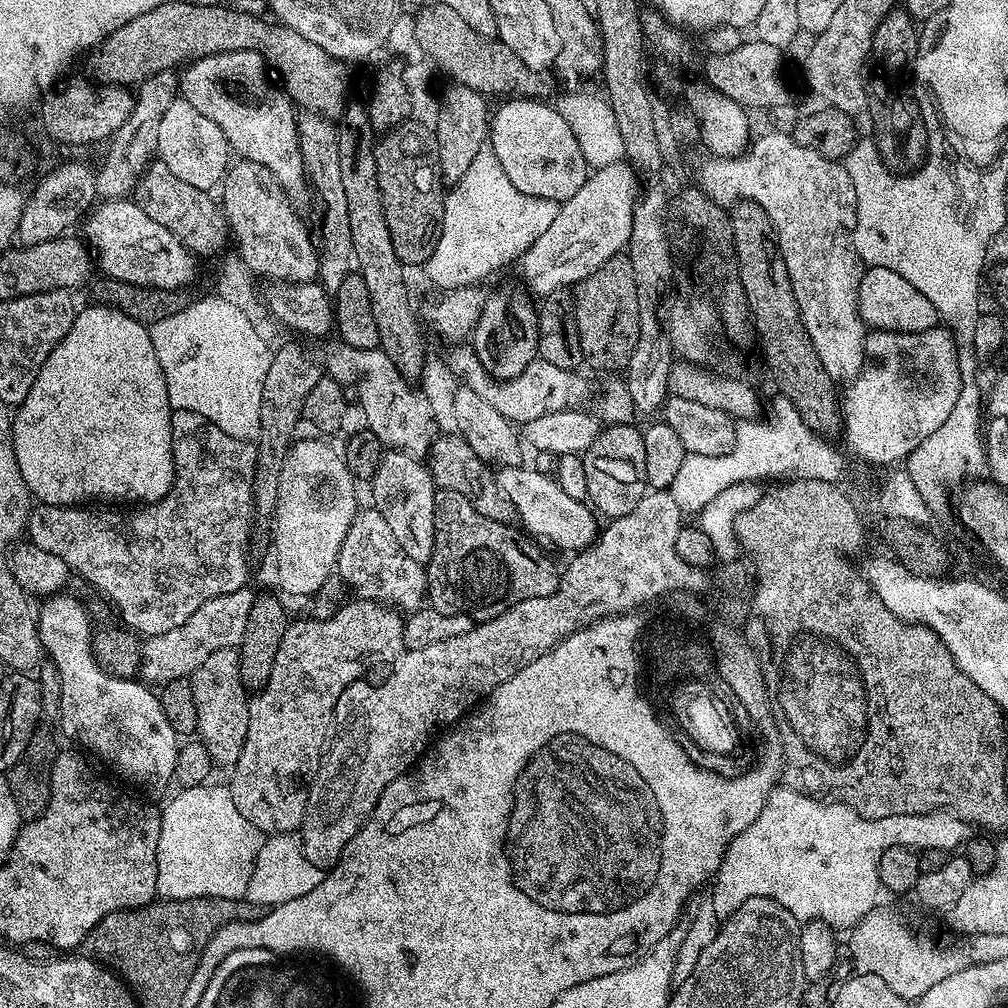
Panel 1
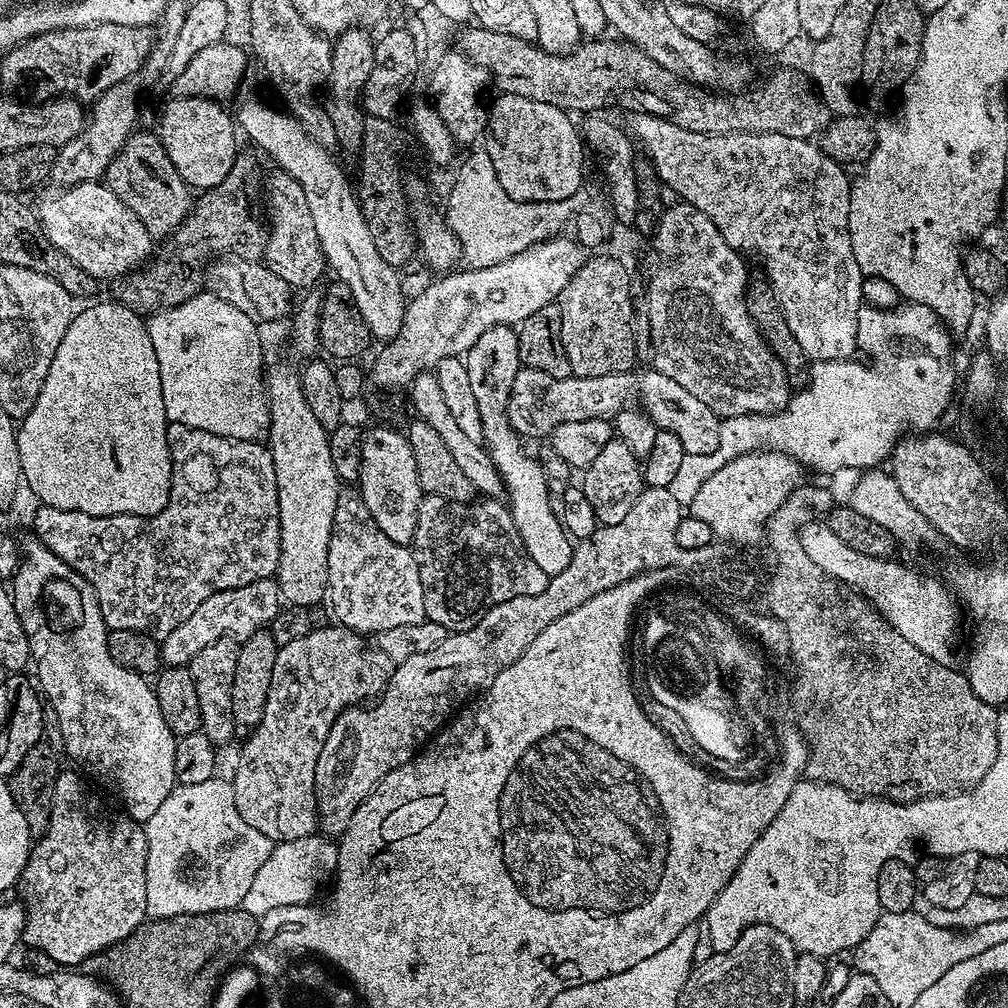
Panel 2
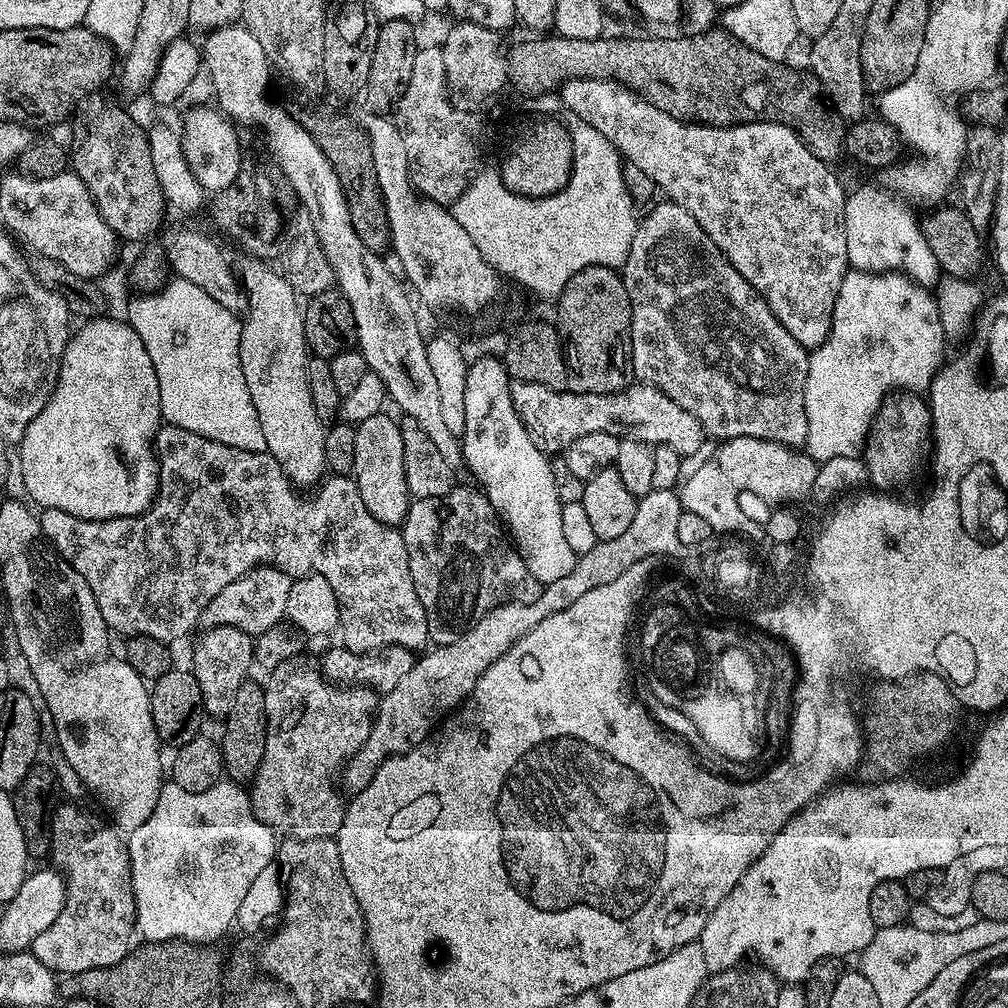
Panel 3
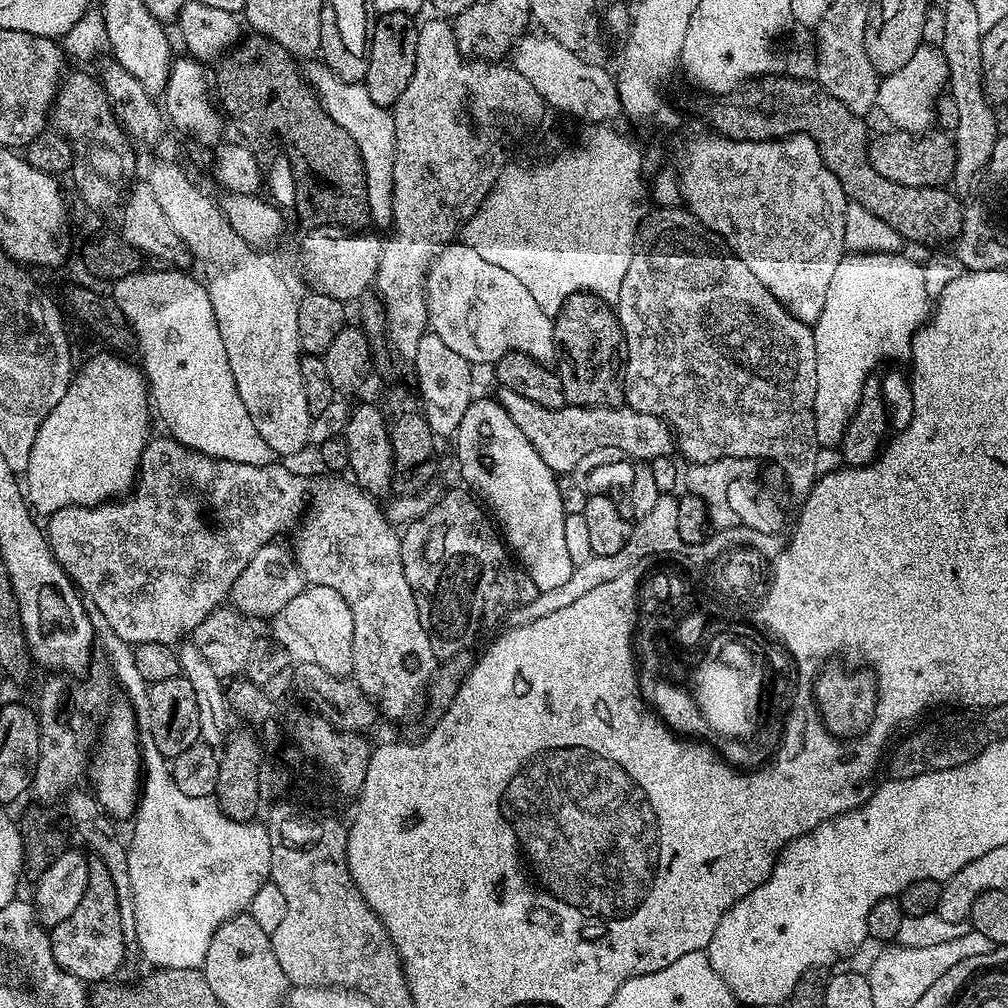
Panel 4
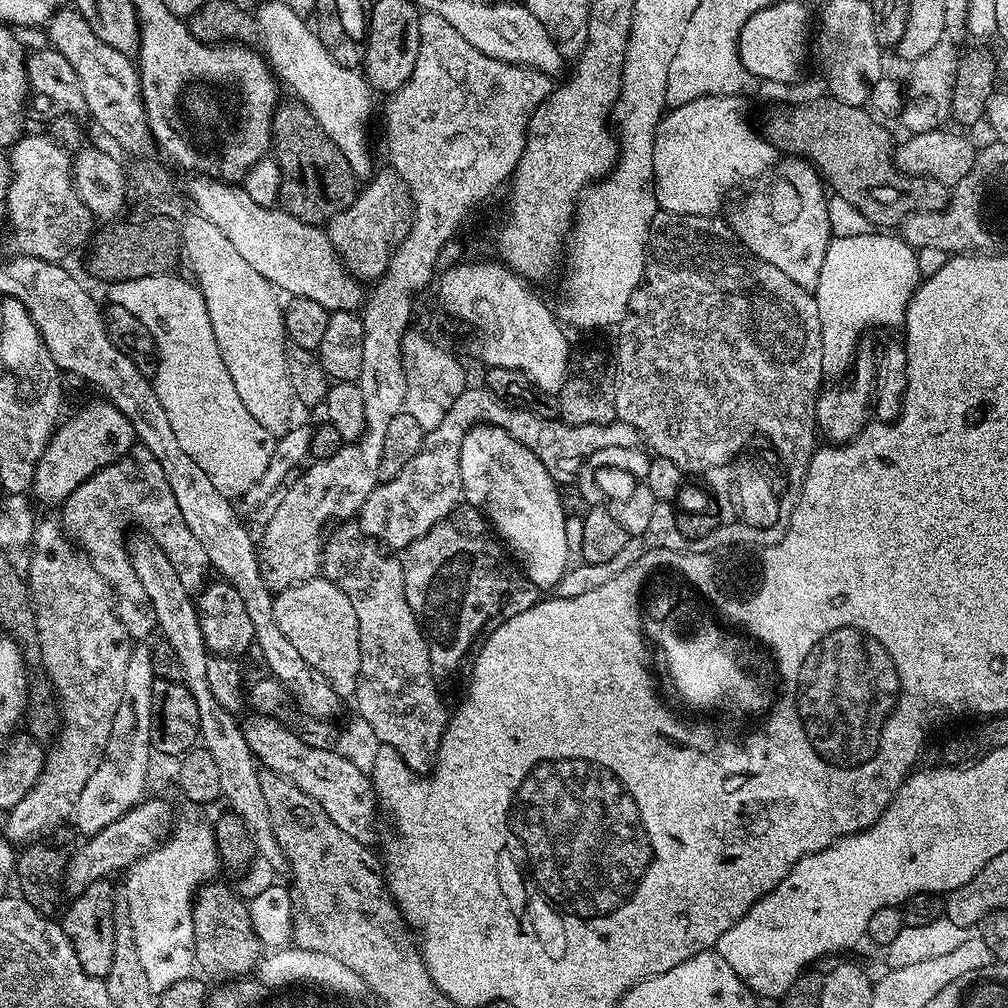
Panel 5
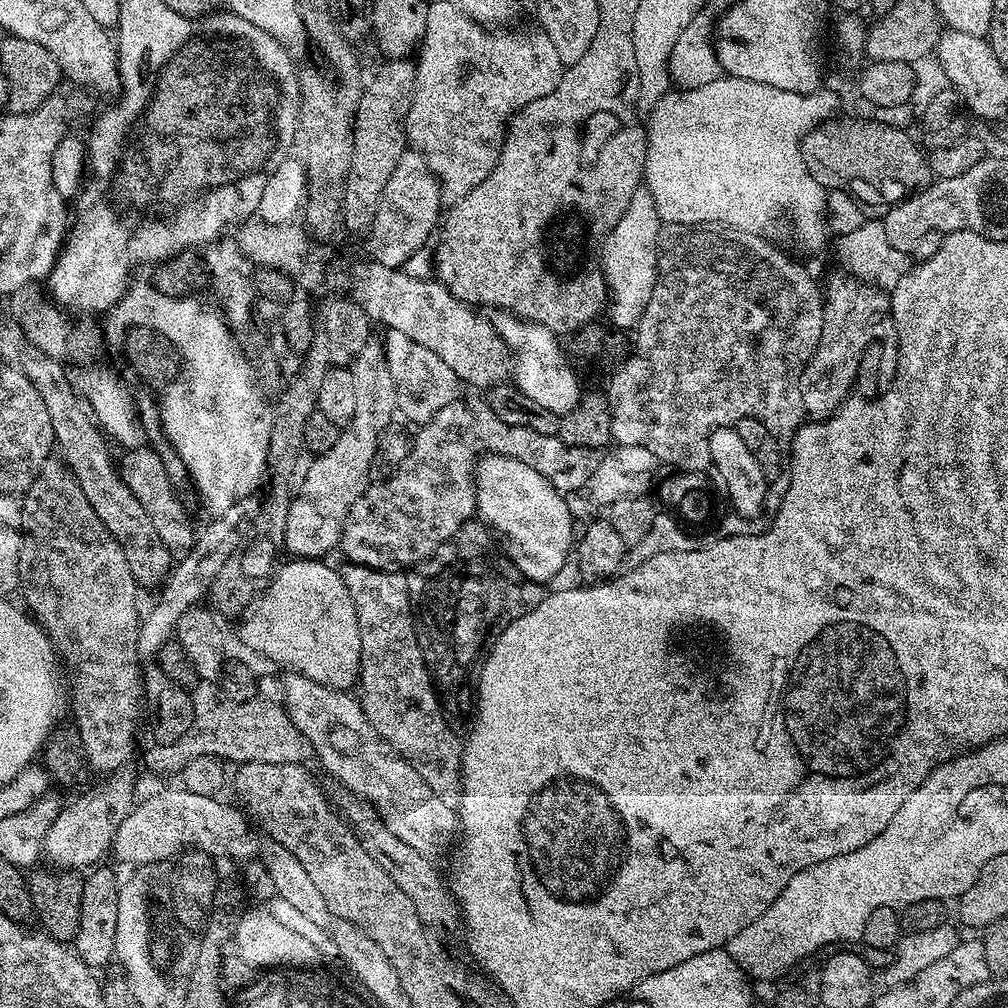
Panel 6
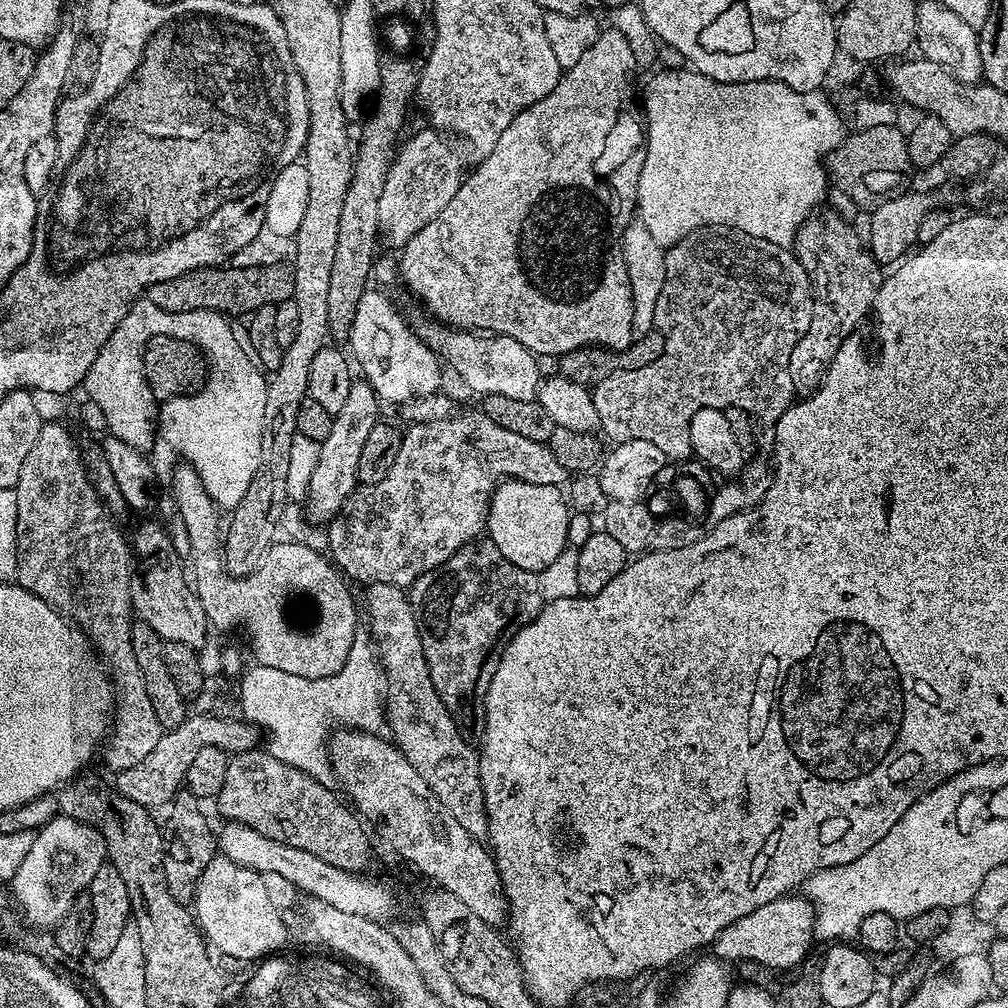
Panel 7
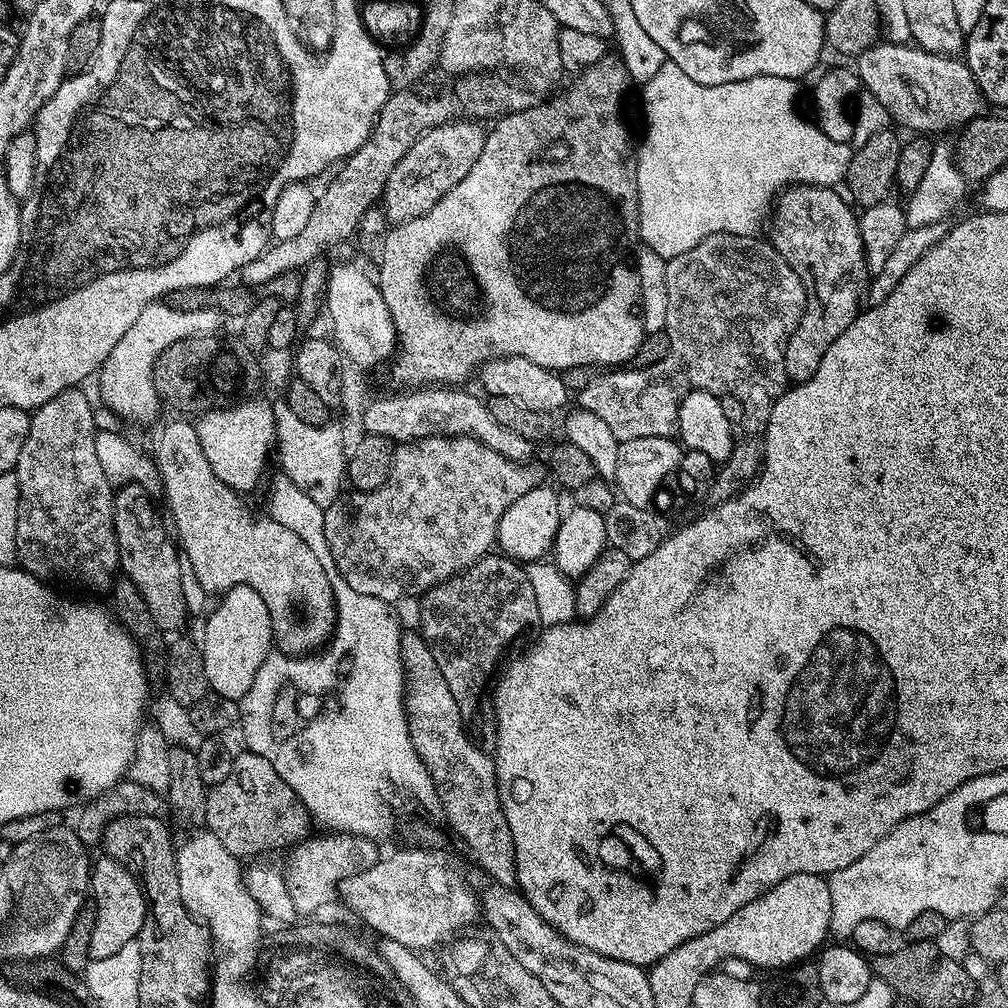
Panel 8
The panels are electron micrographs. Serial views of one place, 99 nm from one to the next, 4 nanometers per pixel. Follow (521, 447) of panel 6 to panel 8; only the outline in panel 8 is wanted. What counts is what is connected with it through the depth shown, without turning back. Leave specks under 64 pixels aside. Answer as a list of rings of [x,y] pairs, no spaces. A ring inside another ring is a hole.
[[[427,436],[421,440],[401,443],[393,451],[392,469],[388,475],[388,481],[383,486],[373,492],[352,490],[349,491],[349,496],[341,494],[329,508],[324,509],[326,542],[329,543],[338,573],[346,578],[346,583],[352,589],[358,590],[358,594],[366,594],[369,600],[395,602],[395,600],[404,600],[407,596],[413,596],[413,598],[423,596],[435,584],[441,584],[451,576],[465,572],[471,564],[478,562],[483,556],[489,555],[493,551],[494,545],[497,543],[496,531],[502,514],[506,514],[506,510],[510,510],[510,506],[514,506],[514,502],[518,502],[518,498],[522,498],[522,494],[526,494],[526,490],[534,490],[545,483],[546,472],[543,467],[541,468],[536,465],[536,462],[521,462],[506,458],[502,454],[498,454],[498,450],[490,450],[490,446],[469,436]]]

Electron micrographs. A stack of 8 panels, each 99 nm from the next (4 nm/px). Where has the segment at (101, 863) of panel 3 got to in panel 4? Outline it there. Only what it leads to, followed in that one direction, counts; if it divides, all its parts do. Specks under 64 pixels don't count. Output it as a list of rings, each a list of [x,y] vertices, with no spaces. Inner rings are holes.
[[[99,862],[90,863],[90,882],[86,886],[86,894],[82,894],[82,902],[78,902],[78,910],[66,918],[66,922],[56,925],[50,932],[52,953],[62,970],[74,974],[74,978],[95,986],[108,982],[124,964],[124,931],[120,921],[120,903],[114,890],[114,882],[110,878],[110,870]]]

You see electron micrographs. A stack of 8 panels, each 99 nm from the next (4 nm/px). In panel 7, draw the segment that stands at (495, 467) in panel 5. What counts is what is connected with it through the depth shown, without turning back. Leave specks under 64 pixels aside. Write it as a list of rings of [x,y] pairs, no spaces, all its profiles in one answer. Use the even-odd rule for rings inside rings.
[[[502,480],[492,491],[486,536],[510,562],[514,562],[514,566],[539,574],[562,554],[564,548],[569,547],[567,526],[570,507],[565,493],[560,491],[554,484],[538,486],[521,480]]]

